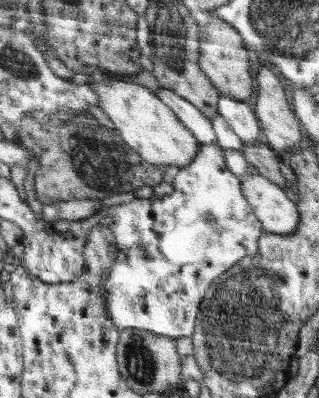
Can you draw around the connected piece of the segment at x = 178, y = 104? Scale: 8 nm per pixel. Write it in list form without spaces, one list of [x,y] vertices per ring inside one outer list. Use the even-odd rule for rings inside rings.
[[[160,88],[157,91],[153,91],[153,93],[155,93],[165,105],[170,106],[178,116],[179,121],[182,121],[183,125],[194,133],[200,143],[216,143],[217,139],[211,120],[205,117],[193,103],[189,103],[189,101],[183,99],[183,97],[165,88]]]

